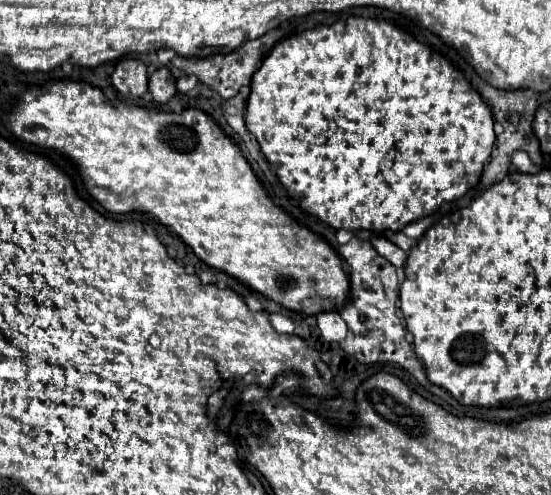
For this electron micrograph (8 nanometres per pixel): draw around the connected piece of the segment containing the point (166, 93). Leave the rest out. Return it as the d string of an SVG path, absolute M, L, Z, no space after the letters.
M161 67L155 73L151 73L149 91L157 103L167 103L177 93L177 85L175 85L175 79L169 73L169 69Z

